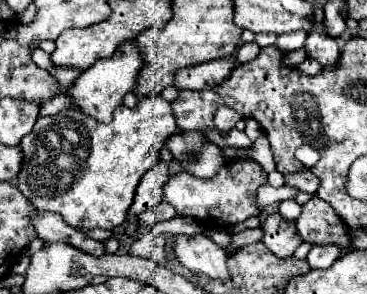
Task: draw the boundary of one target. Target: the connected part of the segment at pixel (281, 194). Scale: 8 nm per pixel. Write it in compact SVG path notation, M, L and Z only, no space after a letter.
M270 182L262 184L258 188L258 206L260 208L266 208L274 202L282 202L282 200L288 200L288 198L294 198L298 190L294 190L292 186L282 186L282 188L274 188L270 186Z

